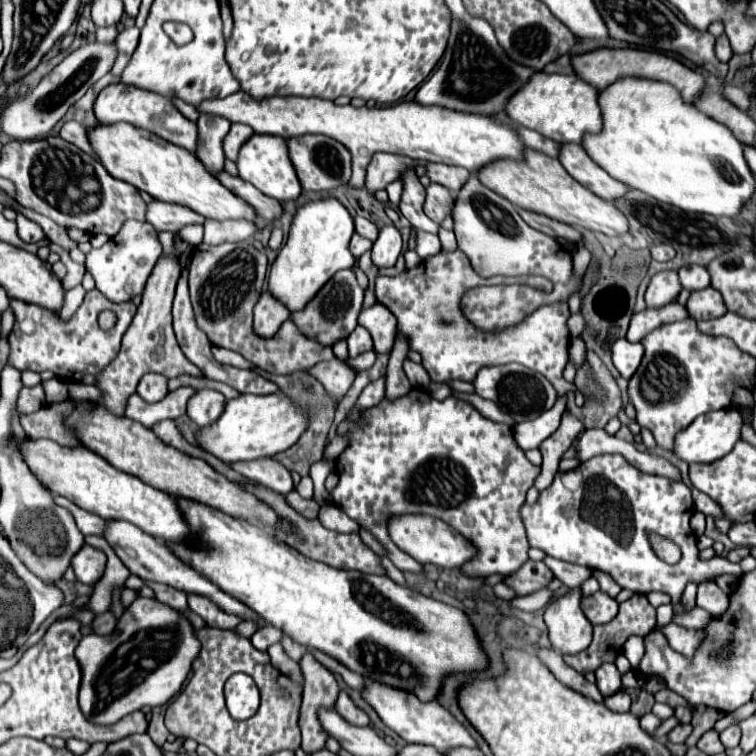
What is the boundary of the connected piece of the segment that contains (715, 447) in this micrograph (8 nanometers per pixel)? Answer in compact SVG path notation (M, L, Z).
M722 409L700 415L692 425L676 433L674 439L674 455L686 463L712 463L730 453L730 449L740 439L740 415L736 409Z

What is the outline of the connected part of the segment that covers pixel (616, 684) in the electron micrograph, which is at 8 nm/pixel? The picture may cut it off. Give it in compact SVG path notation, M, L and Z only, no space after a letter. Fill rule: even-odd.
M604 663L604 665L600 665L594 673L596 673L596 685L598 685L598 689L600 689L600 693L602 693L604 697L616 693L618 689L622 689L620 671L616 669L614 663Z

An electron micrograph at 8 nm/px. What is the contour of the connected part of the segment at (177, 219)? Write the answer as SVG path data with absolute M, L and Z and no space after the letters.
M152 201L146 207L146 221L160 233L160 231L172 231L176 233L186 223L204 223L206 219L192 213L190 209L184 209L174 203L160 203Z

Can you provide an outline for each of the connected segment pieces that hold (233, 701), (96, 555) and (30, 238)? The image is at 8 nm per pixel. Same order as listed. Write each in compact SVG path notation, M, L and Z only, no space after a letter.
M234 673L226 681L226 705L232 719L250 719L260 705L260 695L252 677Z
M82 545L82 549L72 557L72 569L76 573L76 579L86 585L94 585L106 565L106 555L90 545Z
M17 213L15 223L17 225L17 233L24 242L35 243L45 239L45 234L41 227L36 222L27 219L22 214Z

